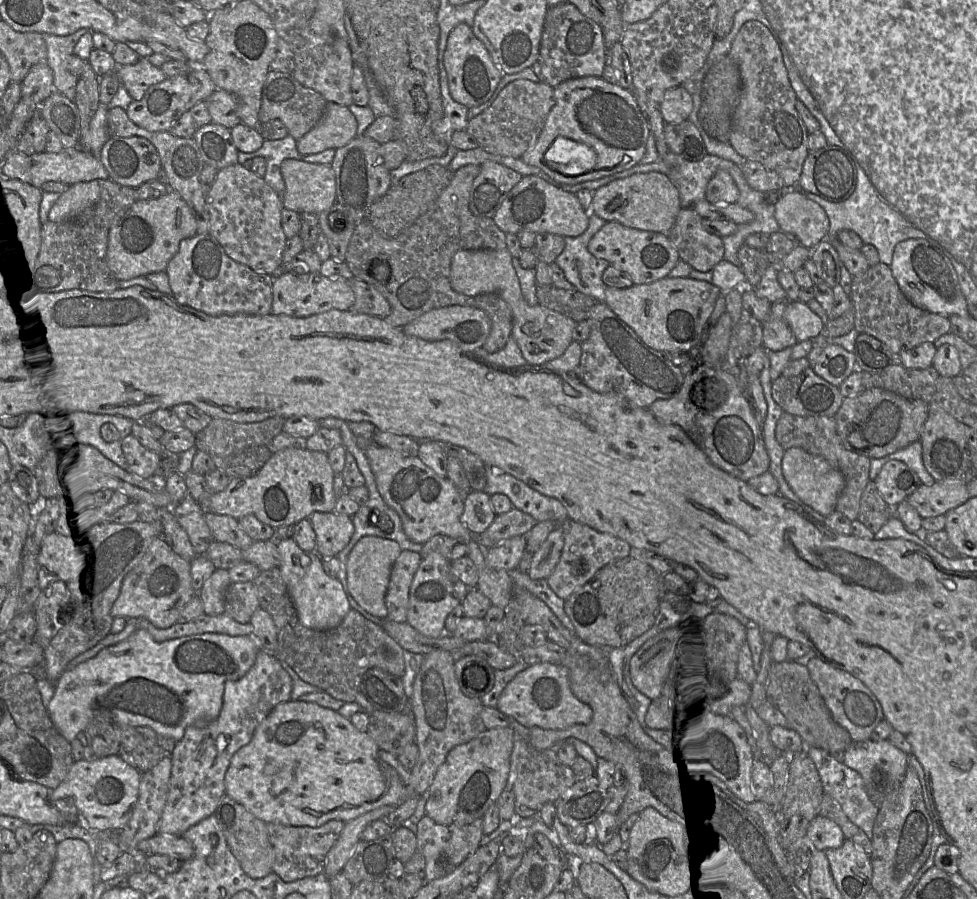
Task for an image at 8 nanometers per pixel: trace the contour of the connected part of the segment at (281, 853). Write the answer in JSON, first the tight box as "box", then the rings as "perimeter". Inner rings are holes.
{"box":[267,820,344,883],"perimeter":[[[337,820],[329,821],[320,827],[267,824],[270,844],[274,852],[273,872],[286,883],[323,873],[326,856],[340,836],[344,825],[344,822]]]}

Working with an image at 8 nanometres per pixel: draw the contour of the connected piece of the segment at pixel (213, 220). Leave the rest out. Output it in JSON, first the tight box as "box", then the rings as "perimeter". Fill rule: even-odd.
{"box":[205,163,287,275],"perimeter":[[[241,163],[219,169],[215,180],[205,195],[209,213],[209,233],[220,243],[225,253],[234,261],[258,273],[273,275],[282,265],[282,254],[287,240],[281,226],[282,198],[265,182]]]}

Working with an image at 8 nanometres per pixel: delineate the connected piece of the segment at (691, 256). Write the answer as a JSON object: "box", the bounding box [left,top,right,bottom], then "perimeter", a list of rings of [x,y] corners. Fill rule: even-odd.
{"box":[666,207,724,271],"perimeter":[[[693,207],[680,210],[666,235],[676,248],[679,259],[695,270],[712,271],[724,259],[723,239],[703,228],[702,217]]]}

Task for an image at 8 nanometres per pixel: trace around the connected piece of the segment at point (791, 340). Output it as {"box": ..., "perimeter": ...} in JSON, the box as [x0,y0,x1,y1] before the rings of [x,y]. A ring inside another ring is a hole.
{"box":[763,300,798,351],"perimeter":[[[788,300],[773,302],[763,327],[763,346],[769,351],[780,351],[793,347],[798,341],[785,318]]]}

